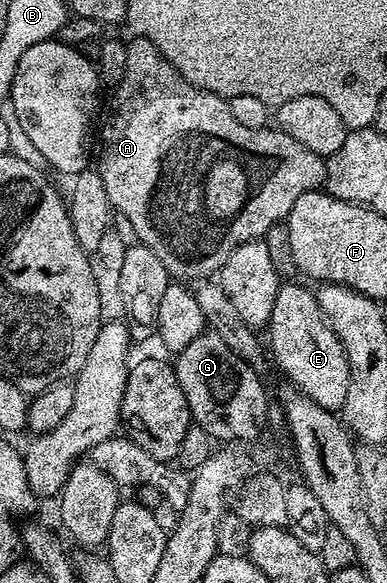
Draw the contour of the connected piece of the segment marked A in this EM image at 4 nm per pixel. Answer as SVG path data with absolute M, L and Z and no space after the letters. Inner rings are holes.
M133 37L127 43L126 52L126 76L122 76L120 85L115 87L116 99L112 102L112 111L104 122L104 127L98 130L98 146L100 142L100 163L98 169L102 176L102 184L106 184L106 196L110 196L110 204L116 214L126 216L130 224L134 224L139 238L139 245L148 246L166 264L169 275L176 280L188 280L184 278L196 278L195 280L208 280L213 277L223 266L224 261L238 248L247 242L255 242L263 239L264 234L272 226L281 225L287 219L290 208L294 208L294 200L311 190L319 190L324 184L325 159L319 154L310 152L306 144L298 144L294 136L287 134L279 128L246 128L246 124L238 124L228 107L229 99L220 95L198 88L182 77L178 68L150 44L150 40Z

